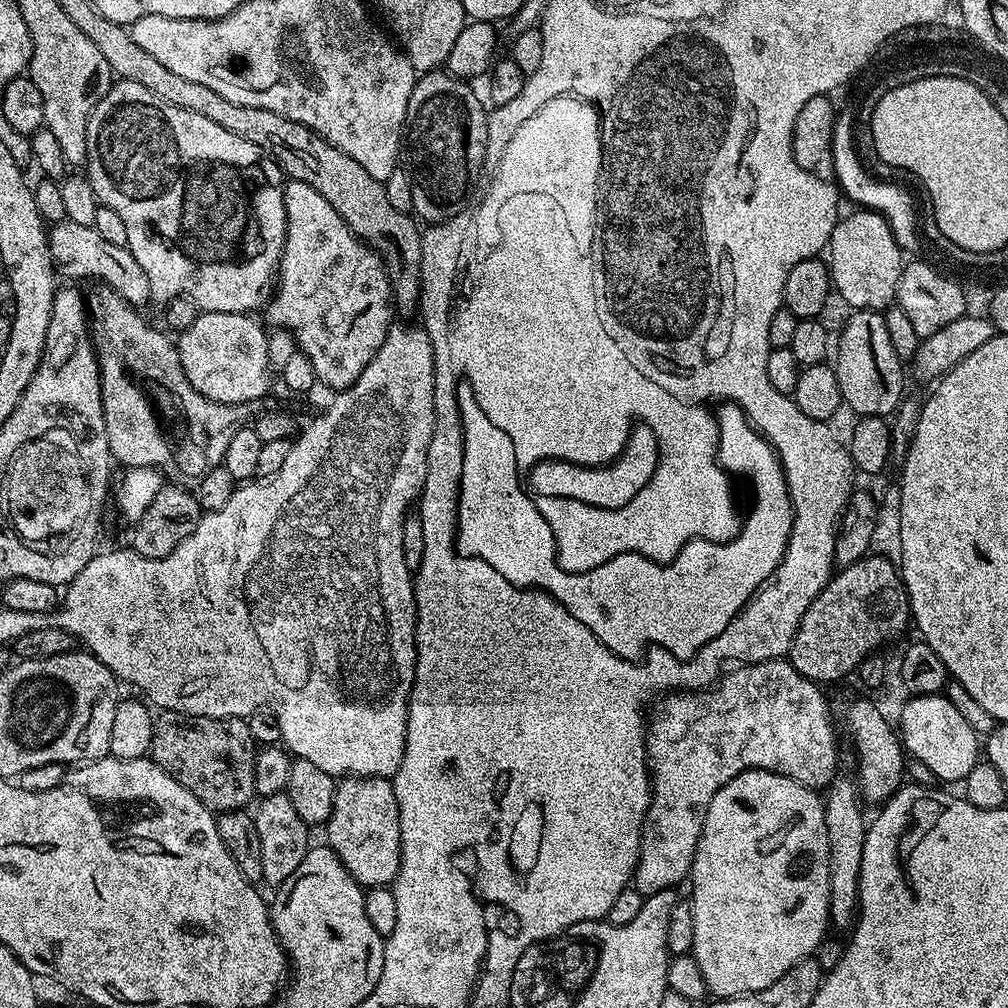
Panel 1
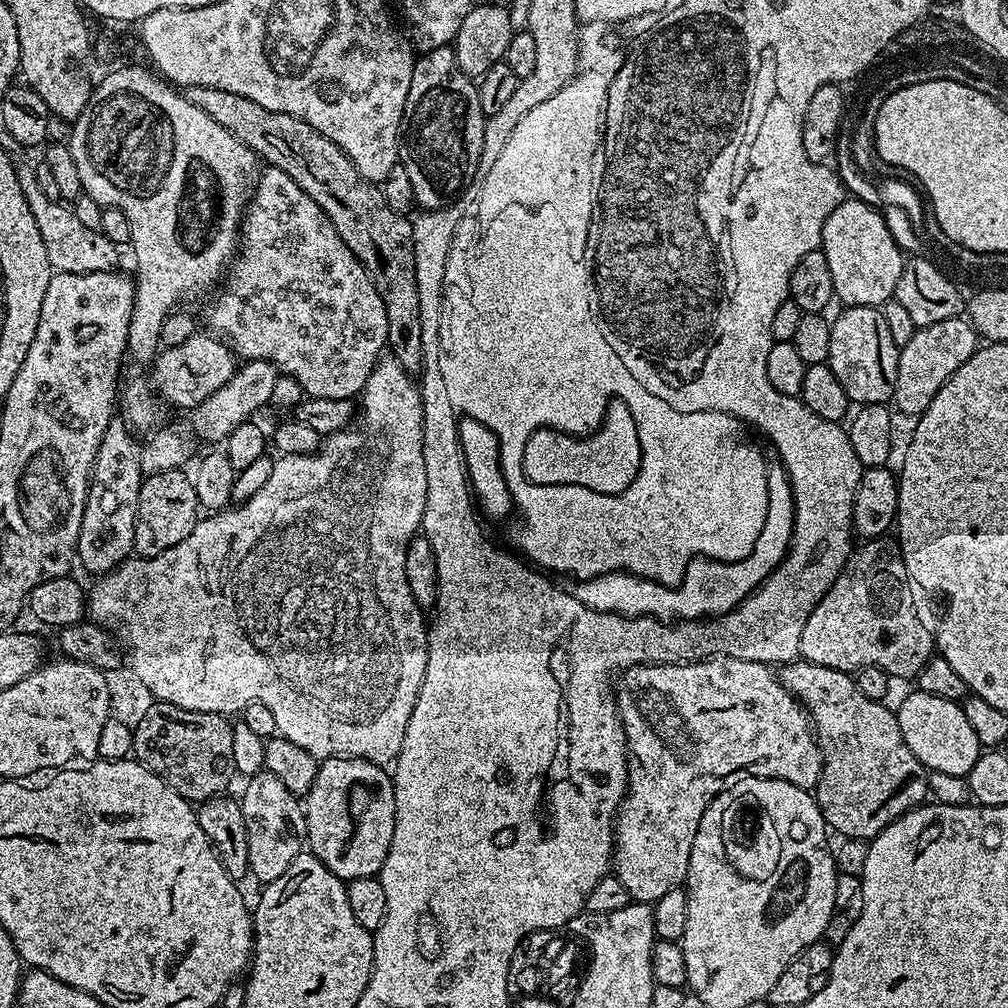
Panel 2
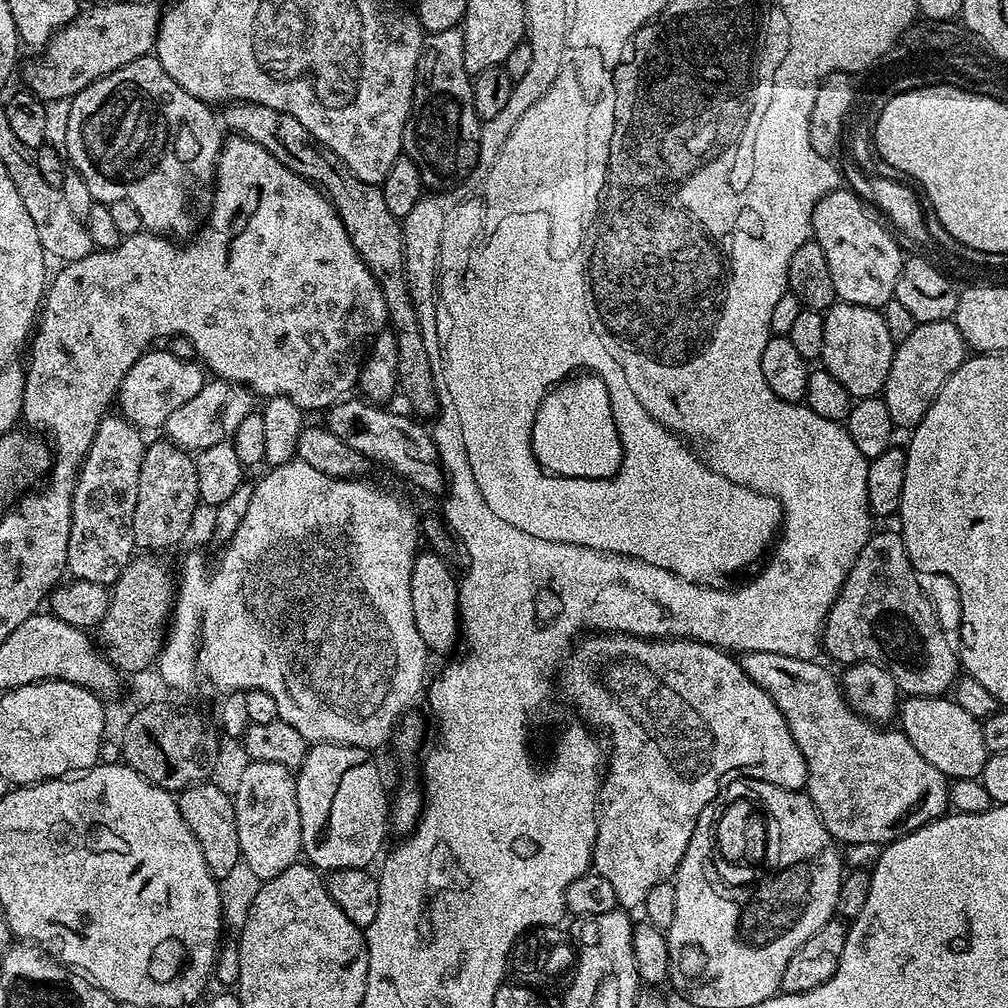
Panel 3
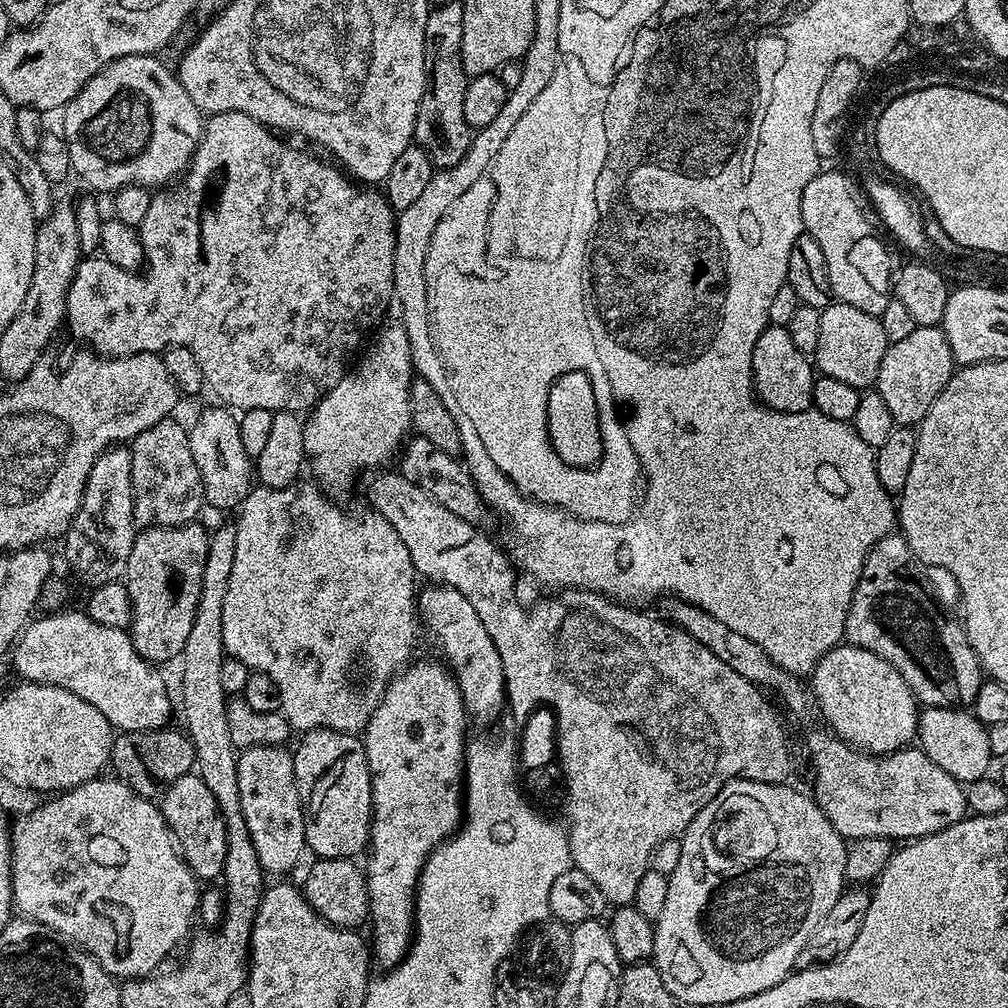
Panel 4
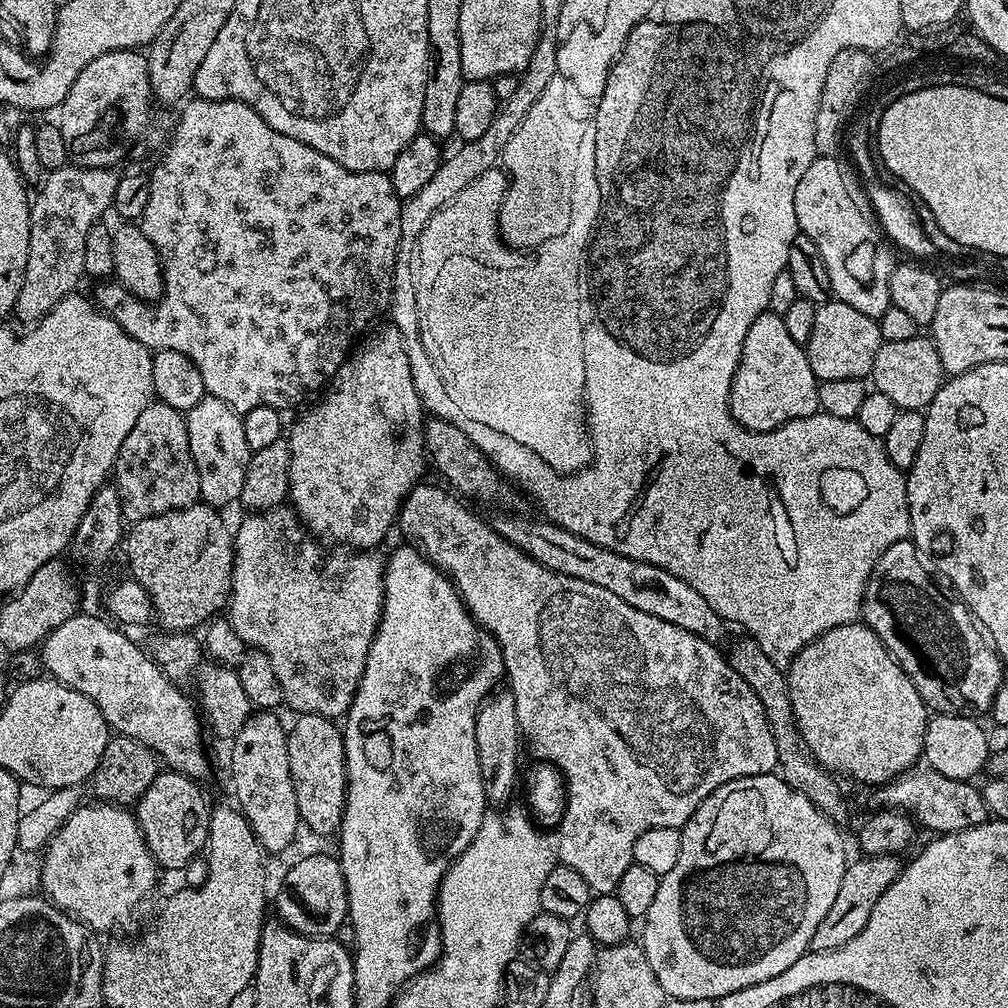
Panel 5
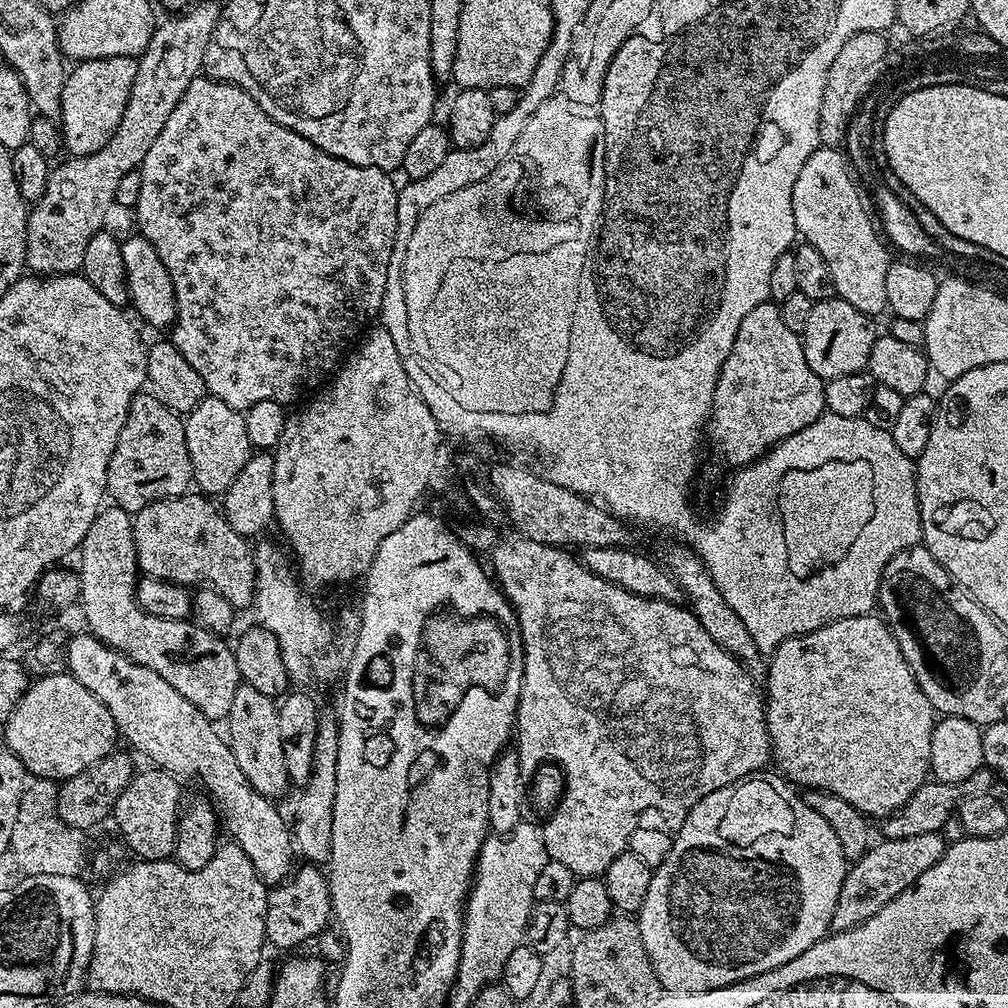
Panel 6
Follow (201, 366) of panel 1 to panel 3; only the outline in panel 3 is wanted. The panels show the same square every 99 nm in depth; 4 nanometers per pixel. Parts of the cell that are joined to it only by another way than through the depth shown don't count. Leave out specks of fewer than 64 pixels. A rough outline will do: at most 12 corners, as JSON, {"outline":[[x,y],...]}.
{"outline":[[149,350],[120,383],[119,415],[165,422],[206,383],[196,360]]}

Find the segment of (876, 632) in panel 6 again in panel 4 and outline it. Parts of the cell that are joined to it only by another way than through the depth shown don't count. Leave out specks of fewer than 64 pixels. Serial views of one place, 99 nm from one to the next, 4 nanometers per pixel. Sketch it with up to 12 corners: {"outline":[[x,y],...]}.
{"outline":[[841,642],[810,692],[825,725],[882,756],[917,739],[918,701],[886,658]]}

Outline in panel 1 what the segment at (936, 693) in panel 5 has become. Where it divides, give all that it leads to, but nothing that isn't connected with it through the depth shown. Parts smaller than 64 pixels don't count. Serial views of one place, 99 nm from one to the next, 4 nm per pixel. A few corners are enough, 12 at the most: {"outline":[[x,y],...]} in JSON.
{"outline":[[899,567],[839,569],[790,659],[827,686],[910,628]]}

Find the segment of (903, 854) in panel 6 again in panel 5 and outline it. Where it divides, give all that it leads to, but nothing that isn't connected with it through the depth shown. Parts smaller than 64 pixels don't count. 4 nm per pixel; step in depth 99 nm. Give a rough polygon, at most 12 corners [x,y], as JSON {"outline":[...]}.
{"outline":[[899,855],[853,859],[811,951],[844,948],[902,871]]}

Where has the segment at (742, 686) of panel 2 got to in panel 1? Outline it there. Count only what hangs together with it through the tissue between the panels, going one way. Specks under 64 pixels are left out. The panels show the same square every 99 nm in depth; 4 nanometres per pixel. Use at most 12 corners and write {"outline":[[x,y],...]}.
{"outline":[[791,659],[677,690],[646,720],[634,886],[689,879],[714,794],[751,768],[838,775]]}

